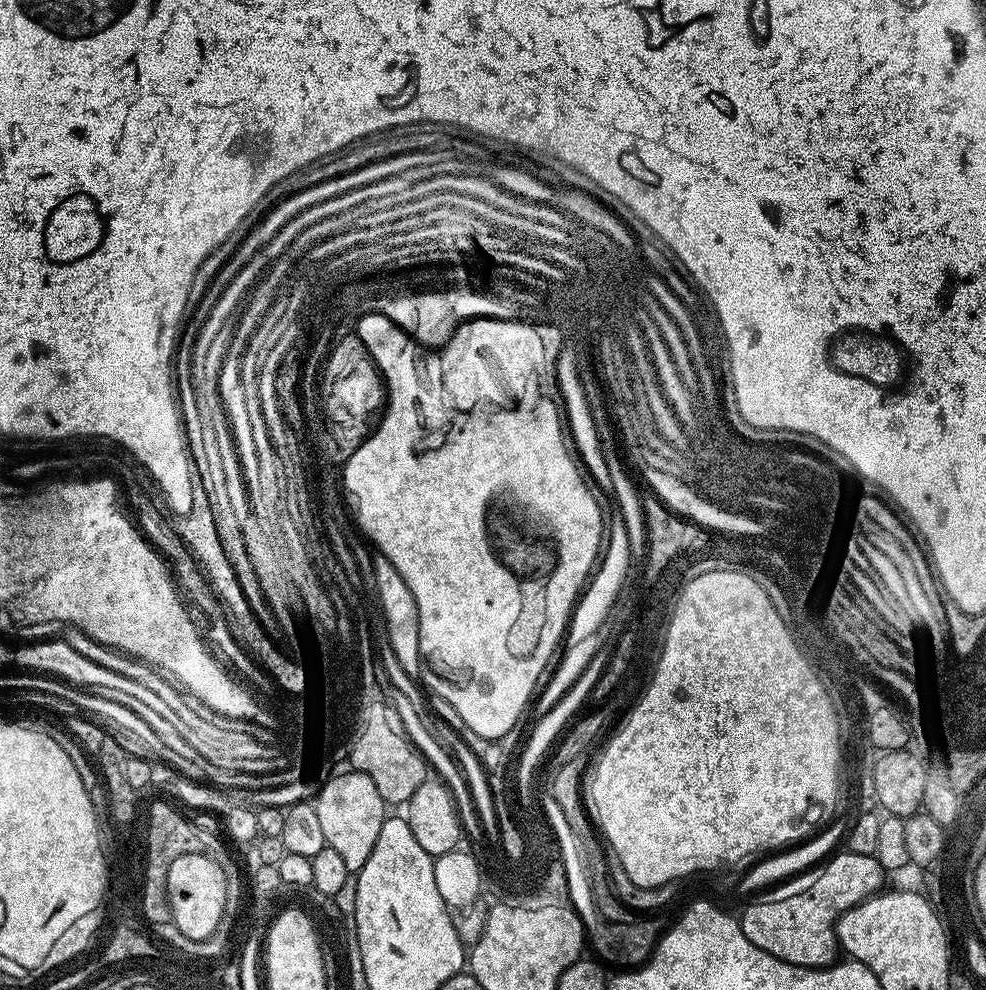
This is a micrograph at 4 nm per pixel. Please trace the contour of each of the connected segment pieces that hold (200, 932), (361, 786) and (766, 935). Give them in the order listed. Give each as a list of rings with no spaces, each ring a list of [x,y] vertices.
[[[182,854],[182,858],[174,858],[174,862],[170,862],[168,911],[171,923],[186,938],[193,942],[210,938],[229,905],[226,874],[214,858],[206,858],[202,854]]]
[[[351,770],[341,776],[333,775],[320,784],[314,803],[322,825],[322,834],[326,834],[326,845],[338,850],[349,873],[359,872],[362,866],[366,866],[366,858],[370,858],[386,818],[386,805],[382,794],[378,792],[378,786],[365,772]]]
[[[841,850],[830,859],[783,881],[784,892],[769,891],[765,900],[739,913],[742,934],[746,934],[758,950],[766,950],[766,954],[774,954],[774,958],[782,958],[782,962],[803,968],[826,968],[837,963],[836,919],[881,891],[886,873],[875,856]]]

